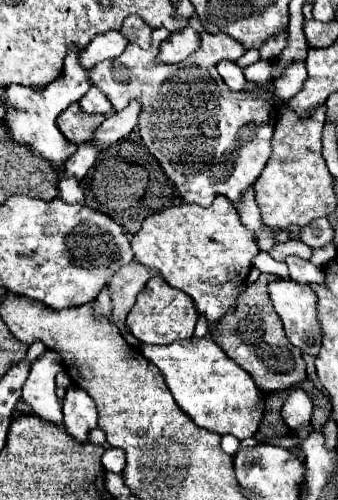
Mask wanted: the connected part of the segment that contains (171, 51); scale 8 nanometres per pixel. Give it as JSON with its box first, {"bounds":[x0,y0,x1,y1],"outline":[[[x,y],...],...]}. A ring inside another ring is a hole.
{"bounds":[158,26,200,64],"outline":[[[186,26],[180,32],[170,34],[162,44],[160,44],[160,52],[158,52],[158,62],[160,64],[178,64],[182,60],[186,60],[200,44],[200,36]]]}

